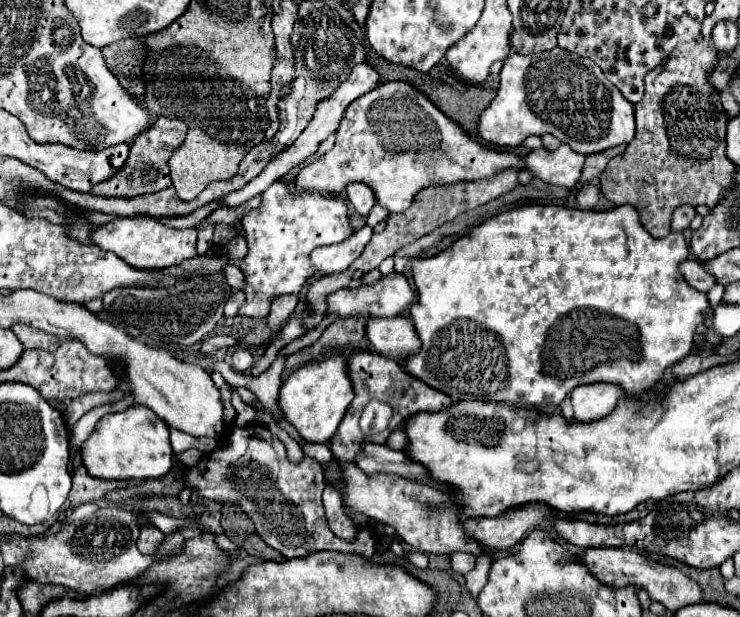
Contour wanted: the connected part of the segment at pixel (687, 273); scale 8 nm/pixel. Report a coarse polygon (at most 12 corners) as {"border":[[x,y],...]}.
{"border":[[695,259],[681,267],[685,281],[699,291],[709,291],[717,279]]}

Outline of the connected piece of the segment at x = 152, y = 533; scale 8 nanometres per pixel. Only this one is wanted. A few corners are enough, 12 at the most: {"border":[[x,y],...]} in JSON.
{"border":[[153,525],[141,527],[137,549],[153,555],[161,547],[163,531]]}

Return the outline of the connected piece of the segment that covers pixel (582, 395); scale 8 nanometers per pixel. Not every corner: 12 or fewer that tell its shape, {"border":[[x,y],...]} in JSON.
{"border":[[609,383],[571,391],[573,417],[591,423],[607,417],[623,389]]}

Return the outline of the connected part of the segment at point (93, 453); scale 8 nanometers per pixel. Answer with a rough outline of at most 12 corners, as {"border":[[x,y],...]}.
{"border":[[143,405],[103,415],[83,443],[99,479],[171,471],[169,427]]}

